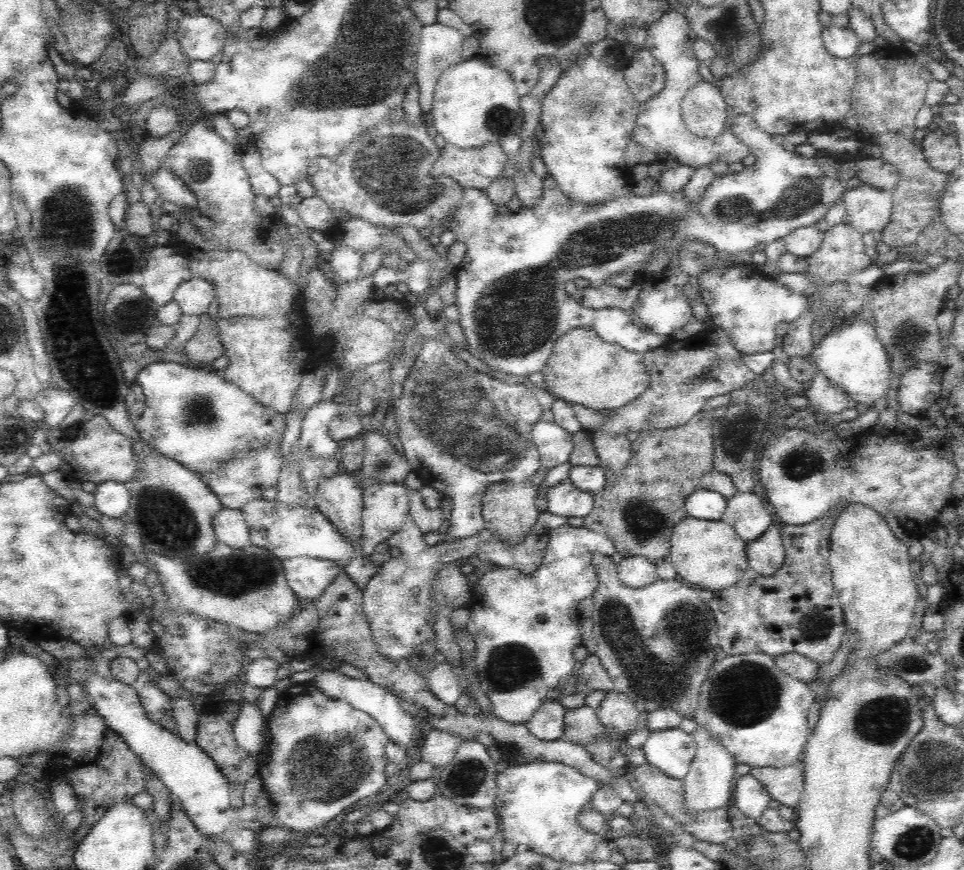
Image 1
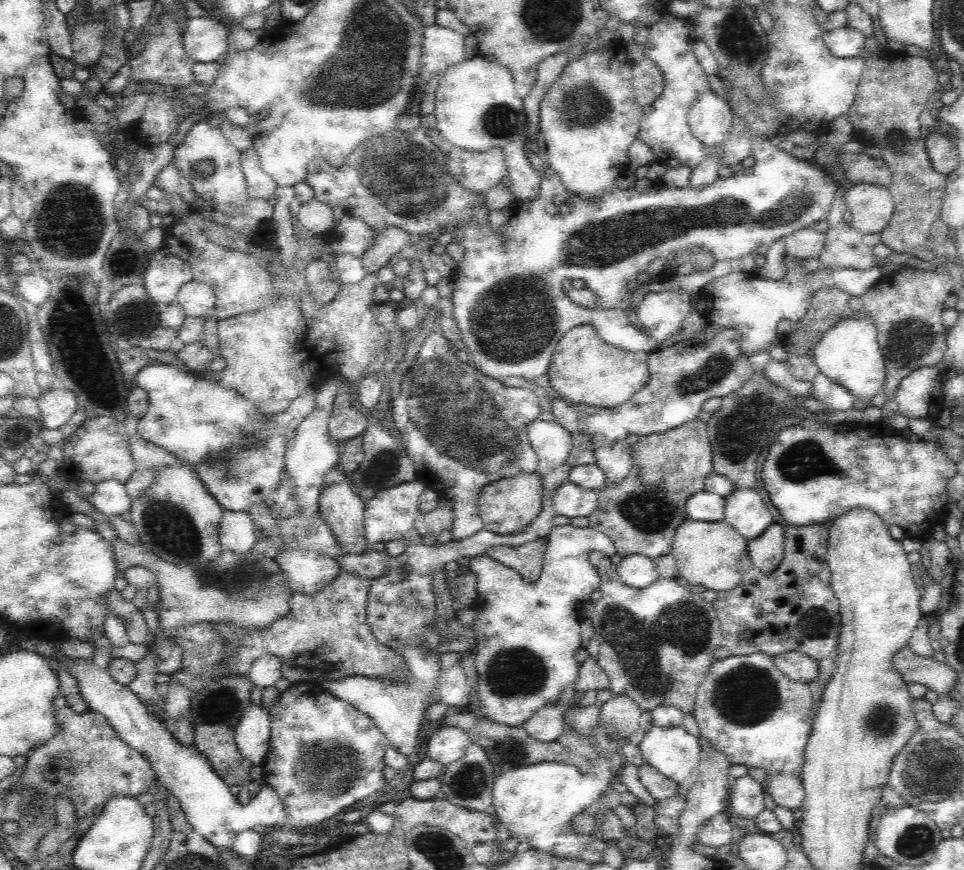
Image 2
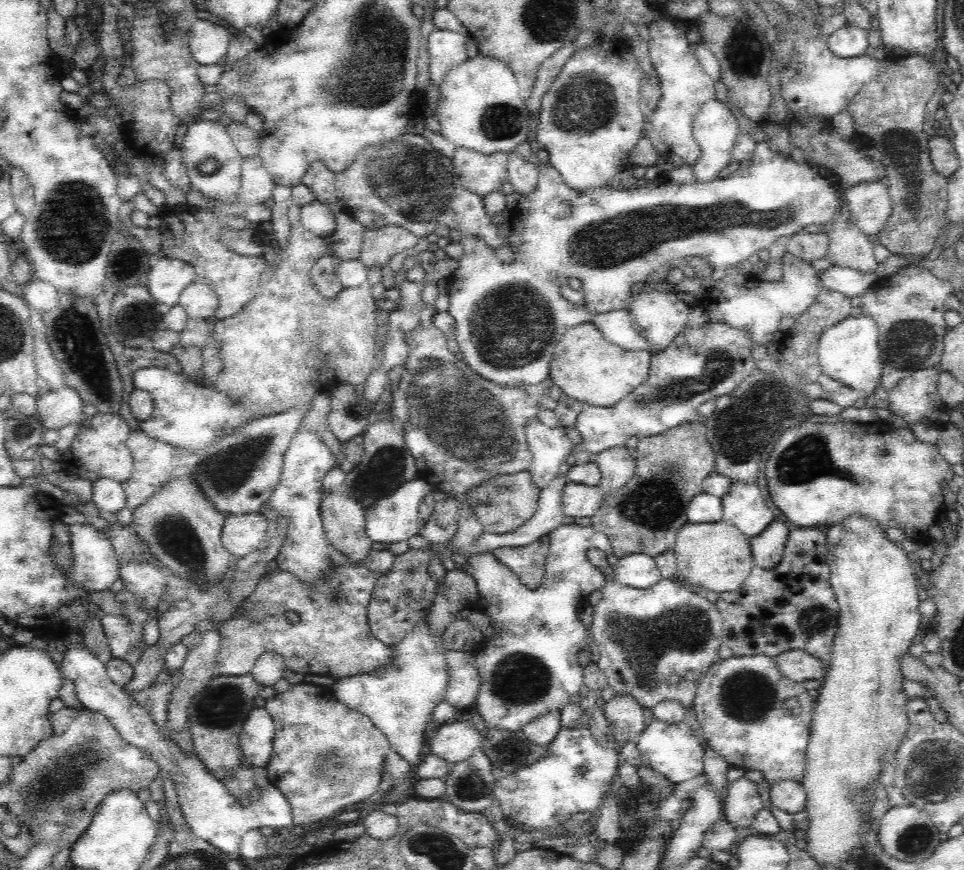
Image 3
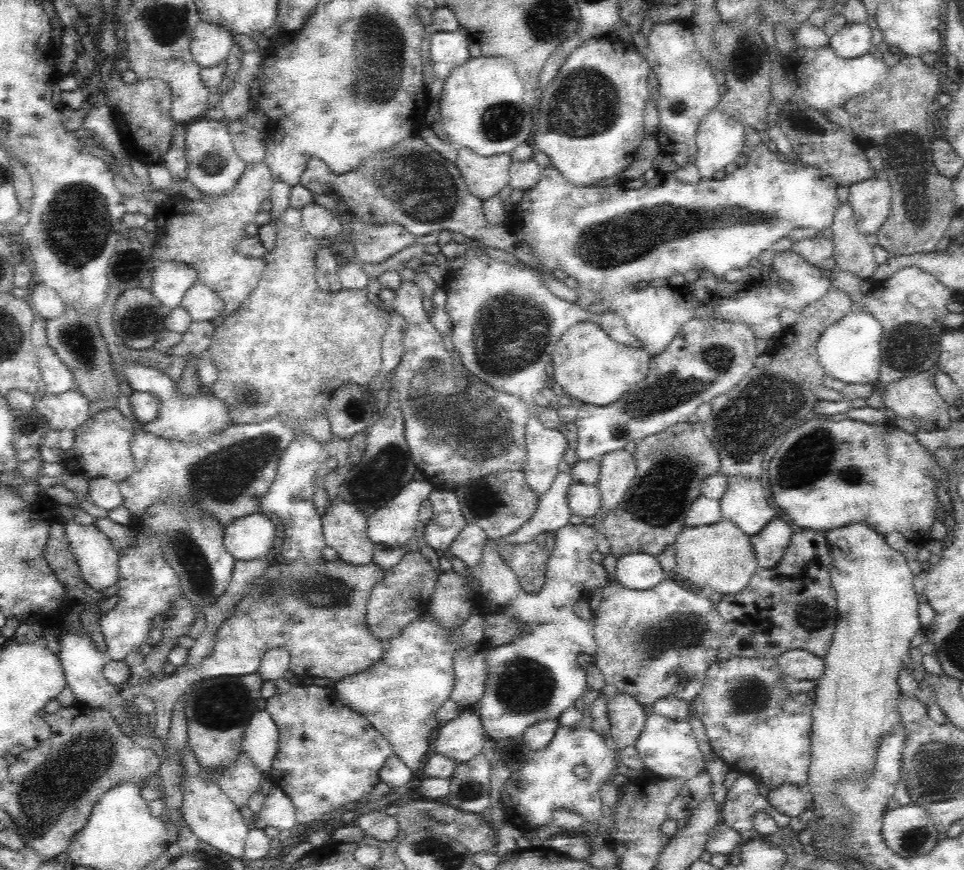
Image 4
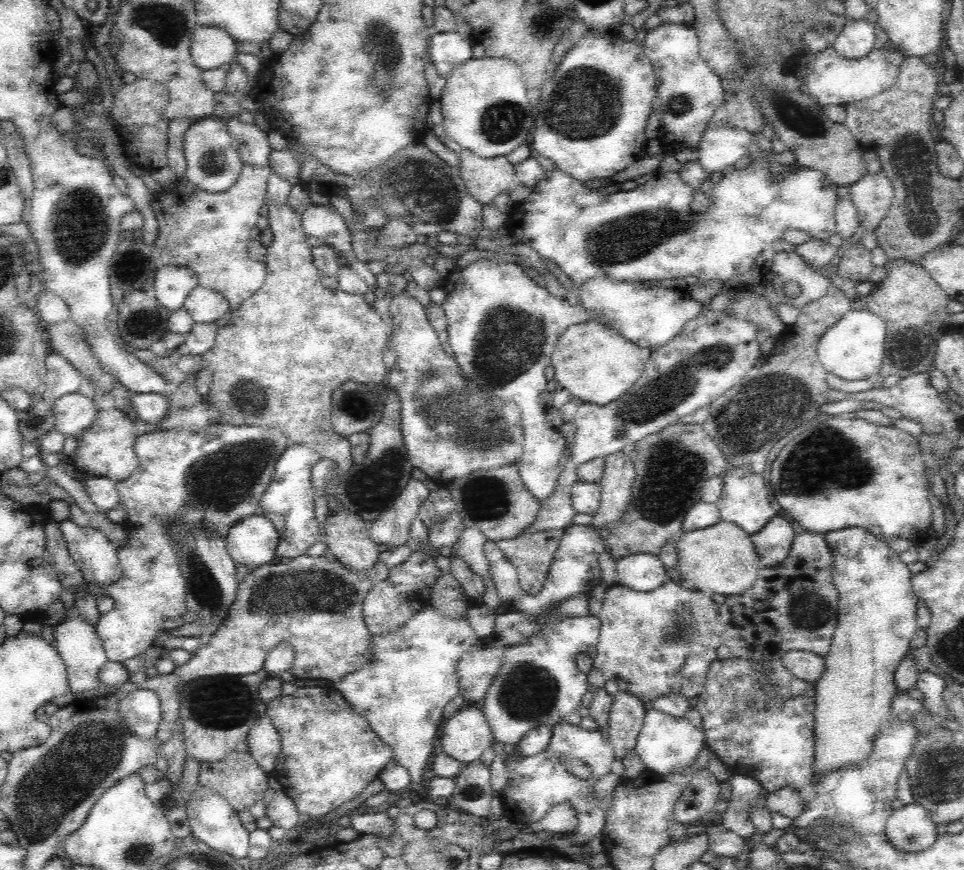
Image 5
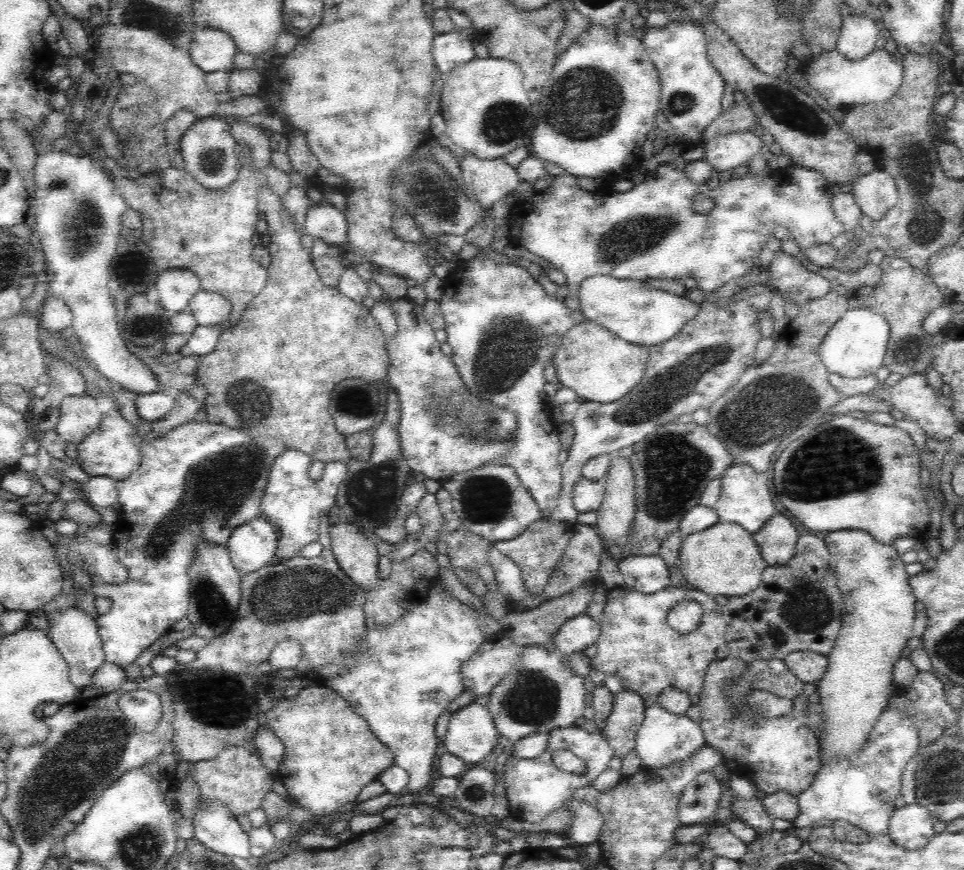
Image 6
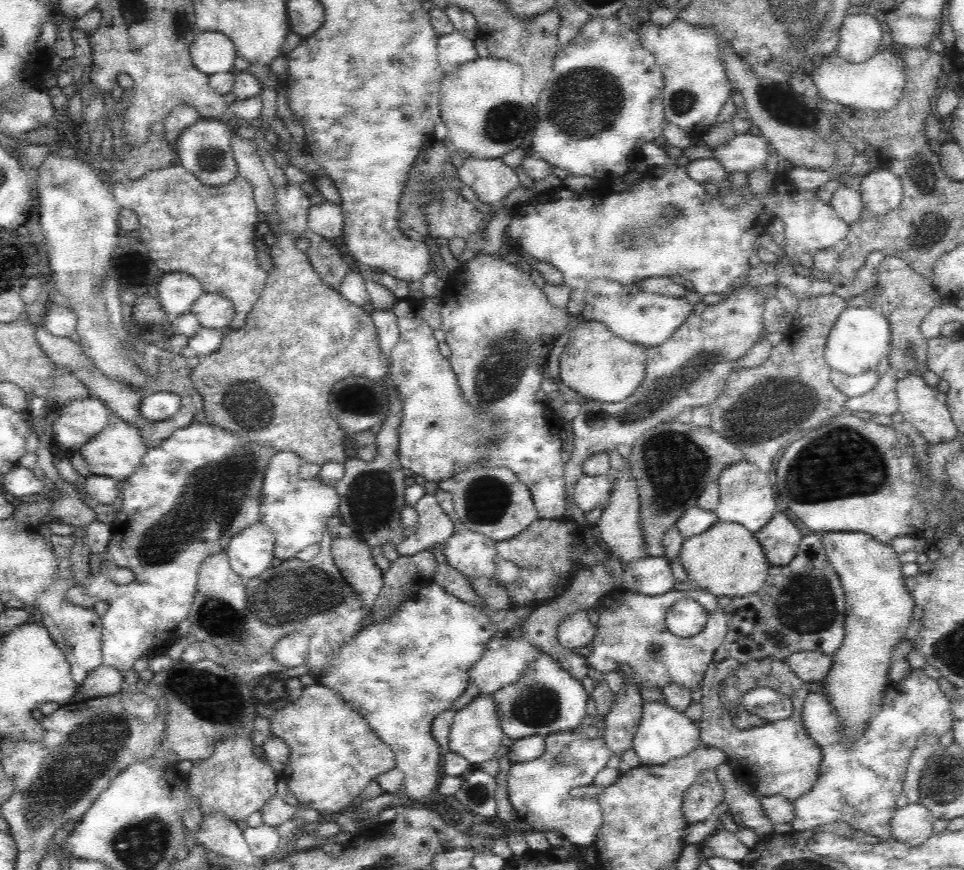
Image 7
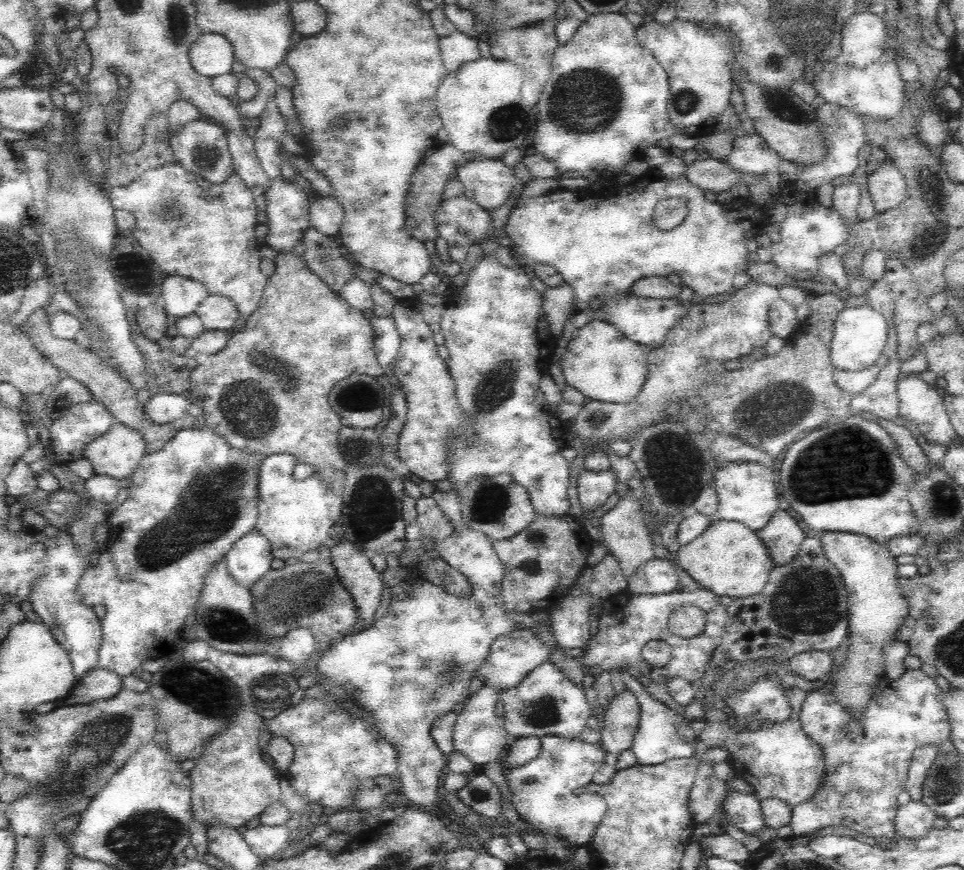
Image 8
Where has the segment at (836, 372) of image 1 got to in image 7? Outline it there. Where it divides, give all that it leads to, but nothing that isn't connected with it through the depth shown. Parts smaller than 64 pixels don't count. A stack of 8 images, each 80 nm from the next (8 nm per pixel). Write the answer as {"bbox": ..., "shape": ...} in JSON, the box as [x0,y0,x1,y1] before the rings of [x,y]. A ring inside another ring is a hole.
{"bbox":[824,308,891,376],"shape":[[[846,308],[831,328],[824,358],[830,364],[830,369],[842,372],[843,375],[856,376],[875,370],[877,364],[888,355],[891,342],[891,330],[886,319],[878,308]]]}

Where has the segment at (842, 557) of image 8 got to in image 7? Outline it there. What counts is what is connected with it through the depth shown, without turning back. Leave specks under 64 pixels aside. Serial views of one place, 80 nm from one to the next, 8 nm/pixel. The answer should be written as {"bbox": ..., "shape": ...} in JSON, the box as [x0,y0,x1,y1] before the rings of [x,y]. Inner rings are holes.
{"bbox":[822,532,915,746],"shape":[[[828,532],[828,534],[824,534],[822,542],[830,564],[832,564],[832,567],[834,567],[836,573],[838,573],[840,584],[846,599],[844,640],[842,640],[842,644],[840,644],[838,650],[834,652],[832,666],[830,666],[828,674],[826,674],[826,678],[822,680],[823,690],[824,695],[826,695],[826,697],[828,697],[828,701],[830,701],[830,706],[834,710],[835,716],[838,716],[839,724],[841,724],[842,733],[839,733],[839,736],[841,736],[843,739],[843,744],[845,744],[845,746],[852,746],[852,744],[856,744],[856,742],[858,742],[858,738],[860,738],[860,736],[866,732],[866,728],[870,726],[870,720],[872,720],[872,716],[874,716],[874,713],[878,712],[878,708],[880,708],[885,688],[890,682],[890,659],[893,655],[894,649],[905,637],[906,629],[908,628],[910,622],[913,620],[912,612],[914,612],[915,602],[913,596],[910,594],[910,591],[906,588],[905,585],[906,576],[902,574],[903,563],[898,559],[899,554],[891,547],[890,543],[882,544],[881,542],[878,542],[873,536],[867,535],[865,532]]]}

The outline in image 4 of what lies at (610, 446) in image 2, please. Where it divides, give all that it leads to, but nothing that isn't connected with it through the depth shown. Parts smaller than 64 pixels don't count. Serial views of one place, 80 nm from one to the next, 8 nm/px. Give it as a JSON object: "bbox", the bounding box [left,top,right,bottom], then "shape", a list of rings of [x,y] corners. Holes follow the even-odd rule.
{"bbox":[598,448,637,513],"shape":[[[624,448],[608,452],[600,458],[598,488],[601,492],[602,513],[611,512],[624,499],[637,471],[635,458]]]}

